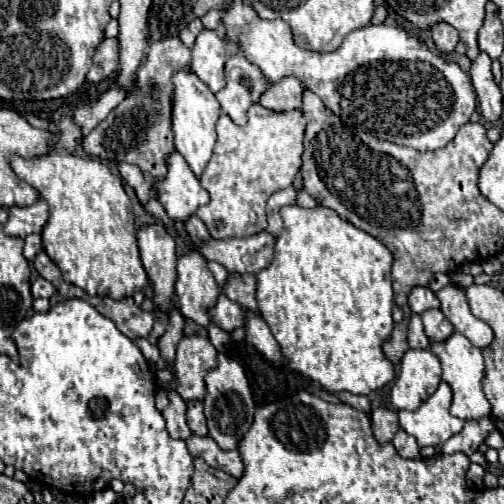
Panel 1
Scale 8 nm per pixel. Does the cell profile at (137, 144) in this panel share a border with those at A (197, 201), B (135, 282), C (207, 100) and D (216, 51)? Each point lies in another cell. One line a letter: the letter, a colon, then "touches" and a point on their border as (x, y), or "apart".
A: touches (166, 168)
B: touches (97, 157)
C: touches (172, 105)
D: touches (190, 59)

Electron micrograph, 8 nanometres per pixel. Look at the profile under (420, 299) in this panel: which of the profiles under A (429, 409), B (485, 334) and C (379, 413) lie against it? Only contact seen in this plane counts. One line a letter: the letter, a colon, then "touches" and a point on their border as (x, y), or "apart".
A: apart
B: touches (438, 299)
C: apart

